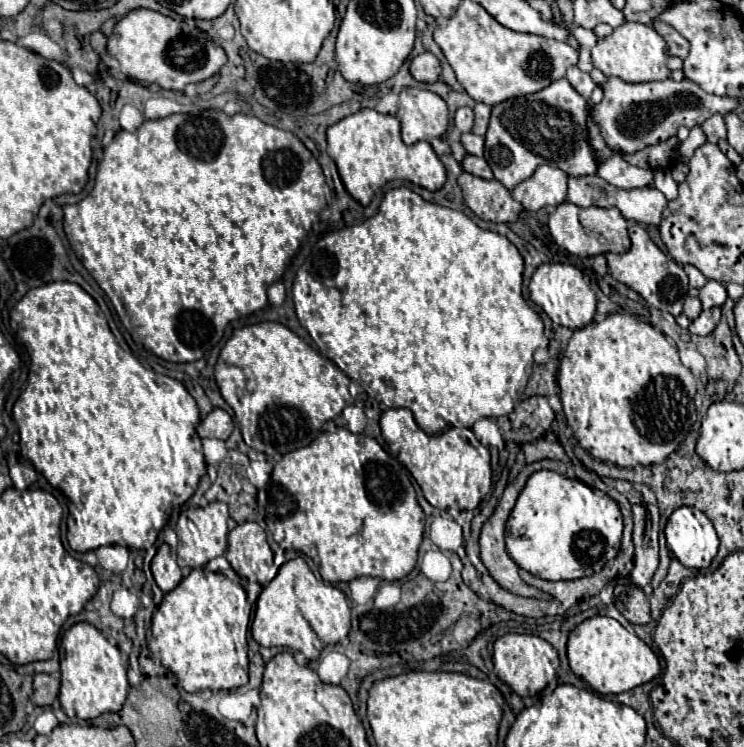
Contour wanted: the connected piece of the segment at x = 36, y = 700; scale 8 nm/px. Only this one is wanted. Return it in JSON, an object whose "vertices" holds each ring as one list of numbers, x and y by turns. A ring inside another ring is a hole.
{"vertices":[[36,674,34,676,34,694,32,694,32,704,46,708,54,702,60,690,60,680,50,676,50,674]]}

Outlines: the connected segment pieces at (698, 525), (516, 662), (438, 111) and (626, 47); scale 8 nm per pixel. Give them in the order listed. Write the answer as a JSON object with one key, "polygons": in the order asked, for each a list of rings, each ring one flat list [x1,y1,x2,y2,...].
{"polygons":[[[682,506,672,512,664,528,668,550,688,568,708,568,718,552,718,536,704,512]],[[504,634,494,642,492,648,492,660,496,674,502,682,506,682,518,696,534,696,542,692,548,682,556,678,556,670,560,666,558,652,548,644,546,640,538,636,528,636,528,634]],[[404,88,398,96,396,118,400,120,402,140,406,144,414,144,414,142,420,142,420,140,432,142,434,138,440,138,448,128,448,106,444,106,444,100,438,94,432,94,430,90]],[[624,22,622,26,614,28,614,32,606,38,600,38,598,44,592,48,592,62,598,70,606,76,618,76,624,82,652,82,652,80,666,80,670,70,666,66,668,50,664,38,646,24]]]}

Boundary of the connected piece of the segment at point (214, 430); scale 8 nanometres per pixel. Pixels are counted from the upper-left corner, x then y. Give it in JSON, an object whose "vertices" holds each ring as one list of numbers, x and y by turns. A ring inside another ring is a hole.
{"vertices":[[214,408,199,423,196,430,201,439,220,438,220,440,228,440,228,436,234,430,234,422,232,422,232,418,230,418,228,412,224,412,222,408]]}

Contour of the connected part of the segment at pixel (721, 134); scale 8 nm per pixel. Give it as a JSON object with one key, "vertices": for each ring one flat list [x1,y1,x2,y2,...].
{"vertices":[[714,114,710,116,702,126,700,126,708,138,708,142,716,144,718,140,726,138,726,124,724,124,724,116,722,114]]}

